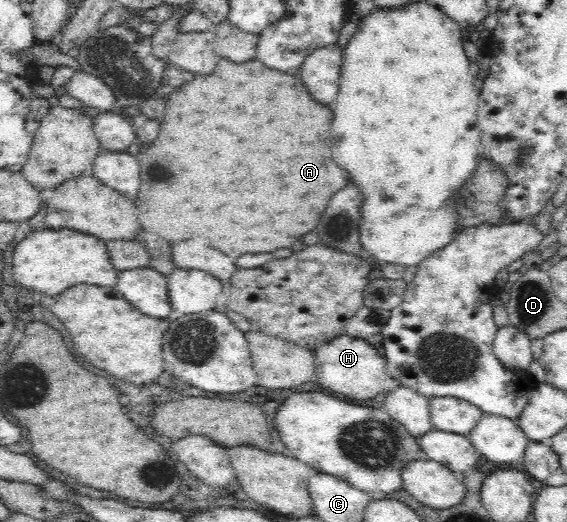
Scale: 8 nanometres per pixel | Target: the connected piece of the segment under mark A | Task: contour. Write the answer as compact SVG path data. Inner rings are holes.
M220 59L213 74L196 75L195 78L197 80L191 80L189 84L171 93L165 108L165 120L160 124L161 132L157 140L149 144L143 154L136 154L139 161L140 184L132 201L137 209L137 222L141 226L141 232L155 234L167 242L189 240L193 236L205 236L211 240L209 244L213 248L225 252L227 256L234 259L238 259L245 253L261 254L261 252L273 252L277 248L291 246L295 240L299 240L303 234L307 234L309 230L317 226L319 214L325 210L331 194L335 194L349 182L349 176L345 174L345 170L337 168L335 162L331 160L331 150L329 150L331 110L327 106L317 104L297 76L269 70L257 59L247 61L245 64L233 64L229 59Z

